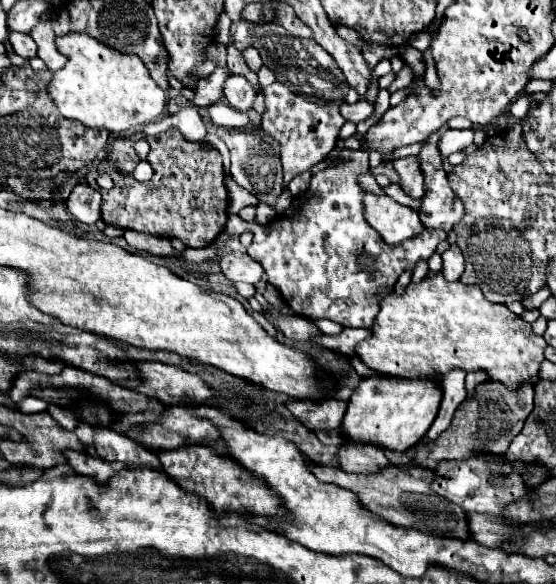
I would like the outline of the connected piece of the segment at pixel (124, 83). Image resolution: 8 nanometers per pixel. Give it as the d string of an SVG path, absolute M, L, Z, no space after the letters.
M75 31L63 37L55 37L55 47L61 55L67 57L67 63L63 69L53 73L47 85L47 93L65 119L81 121L87 127L105 127L119 133L161 117L167 93L151 79L139 57L115 51L113 47L91 39L91 35Z

